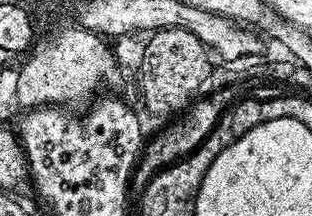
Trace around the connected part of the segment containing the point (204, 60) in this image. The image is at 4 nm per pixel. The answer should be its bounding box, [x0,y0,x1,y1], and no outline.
[139,27,212,121]

